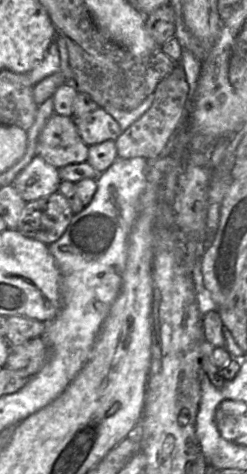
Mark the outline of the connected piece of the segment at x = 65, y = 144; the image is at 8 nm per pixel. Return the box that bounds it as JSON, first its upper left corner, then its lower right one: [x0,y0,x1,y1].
[35,113,88,168]

